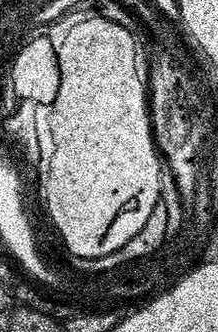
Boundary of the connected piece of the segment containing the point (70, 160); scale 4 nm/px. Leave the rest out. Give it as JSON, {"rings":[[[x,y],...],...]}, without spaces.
{"rings":[[[100,16],[87,19],[85,26],[73,18],[65,18],[55,24],[55,44],[51,44],[51,52],[57,66],[57,88],[53,92],[53,104],[47,110],[47,118],[35,123],[37,182],[41,185],[42,196],[45,197],[45,210],[49,213],[49,218],[53,221],[62,244],[70,250],[74,259],[105,257],[108,253],[113,253],[123,247],[127,240],[131,240],[147,224],[151,210],[158,208],[160,203],[163,162],[159,157],[158,147],[155,145],[154,131],[151,129],[150,107],[147,105],[147,82],[144,77],[137,78],[136,72],[133,71],[137,66],[137,41],[139,41],[138,35]]]}

